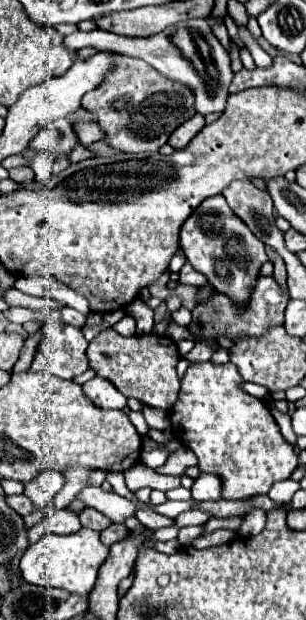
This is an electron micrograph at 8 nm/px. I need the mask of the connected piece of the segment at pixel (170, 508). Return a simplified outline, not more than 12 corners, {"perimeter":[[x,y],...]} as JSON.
{"perimeter":[[167,501],[155,507],[157,513],[175,519],[179,513],[189,511],[193,503]]}

